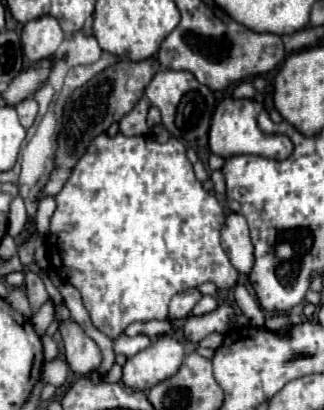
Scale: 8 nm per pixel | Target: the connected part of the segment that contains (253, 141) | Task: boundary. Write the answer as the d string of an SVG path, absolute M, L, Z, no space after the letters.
M224 98L212 118L210 150L222 158L230 158L232 154L254 154L254 156L264 156L264 158L272 158L272 160L286 160L292 154L294 146L286 136L280 136L280 134L266 136L260 132L258 124L256 124L256 112L260 108L262 106L256 104L254 100Z

